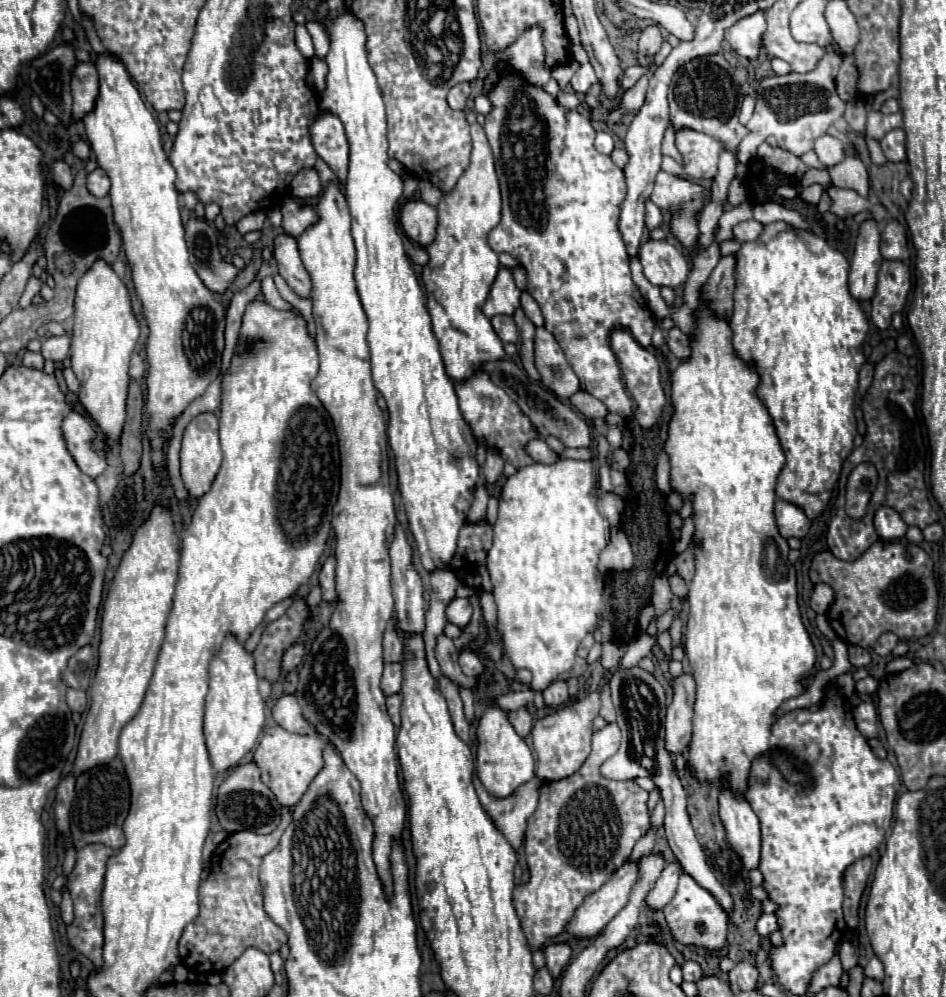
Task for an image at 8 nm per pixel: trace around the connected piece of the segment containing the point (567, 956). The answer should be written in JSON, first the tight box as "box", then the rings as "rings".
{"box":[543,942,571,978],"rings":[[[565,942],[563,944],[549,944],[543,948],[543,952],[545,952],[545,962],[547,962],[549,972],[553,974],[553,978],[557,978],[571,960],[571,946]]]}

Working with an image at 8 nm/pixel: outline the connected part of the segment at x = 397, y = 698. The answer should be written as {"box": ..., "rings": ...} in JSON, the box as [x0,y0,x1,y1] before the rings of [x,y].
{"box":[387,694,401,728],"rings":[[[401,694],[387,696],[387,710],[389,710],[393,724],[399,728],[399,724],[401,724]]]}

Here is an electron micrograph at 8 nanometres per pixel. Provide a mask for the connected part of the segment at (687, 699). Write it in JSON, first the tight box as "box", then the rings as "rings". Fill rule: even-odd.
{"box":[667,674,697,754],"rings":[[[679,674],[673,678],[671,704],[667,708],[667,750],[671,754],[683,752],[691,740],[691,720],[693,704],[697,694],[697,684],[693,674]]]}

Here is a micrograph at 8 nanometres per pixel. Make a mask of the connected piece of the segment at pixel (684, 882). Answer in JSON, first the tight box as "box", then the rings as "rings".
{"box":[663,874,729,950],"rings":[[[681,874],[677,892],[673,900],[663,908],[663,912],[665,912],[665,920],[673,938],[679,940],[681,944],[705,946],[709,950],[719,950],[725,944],[727,926],[729,926],[727,914],[717,904],[717,900],[707,890],[703,890],[689,874]]]}

